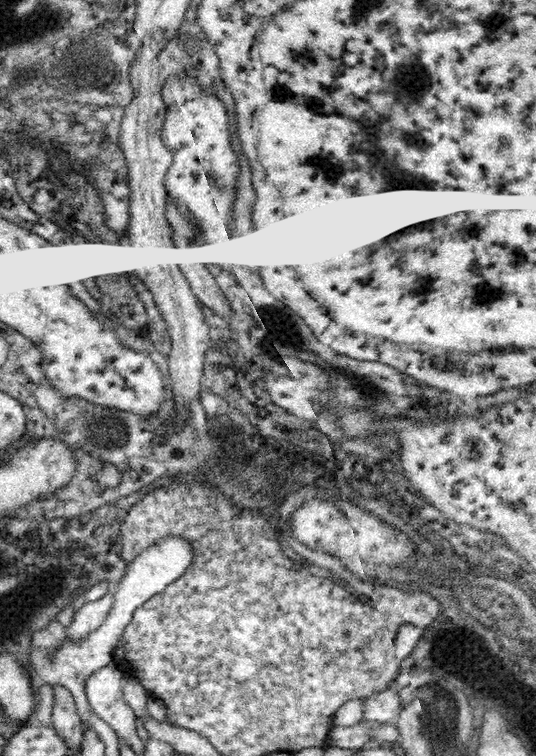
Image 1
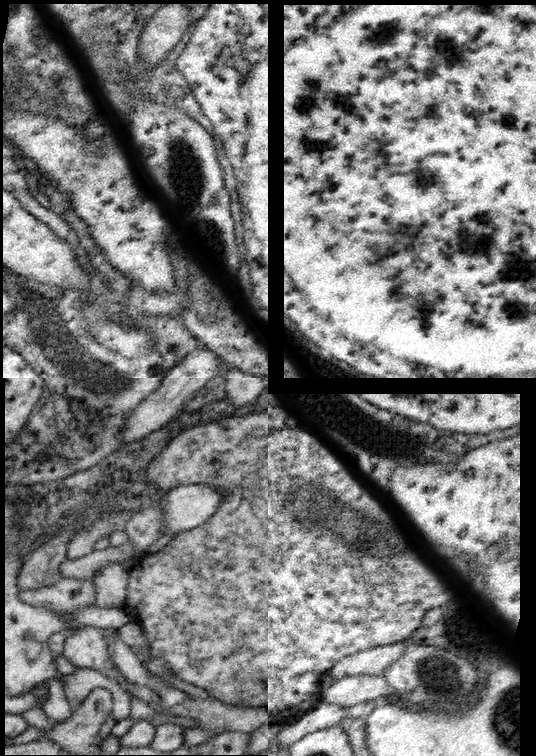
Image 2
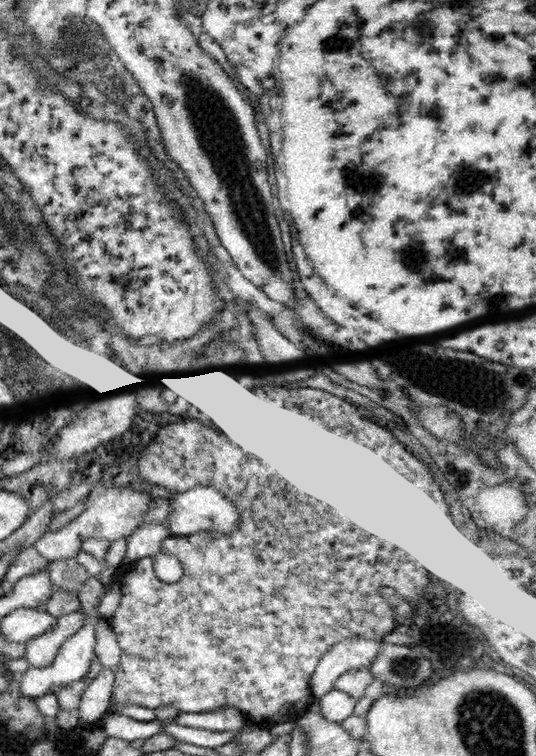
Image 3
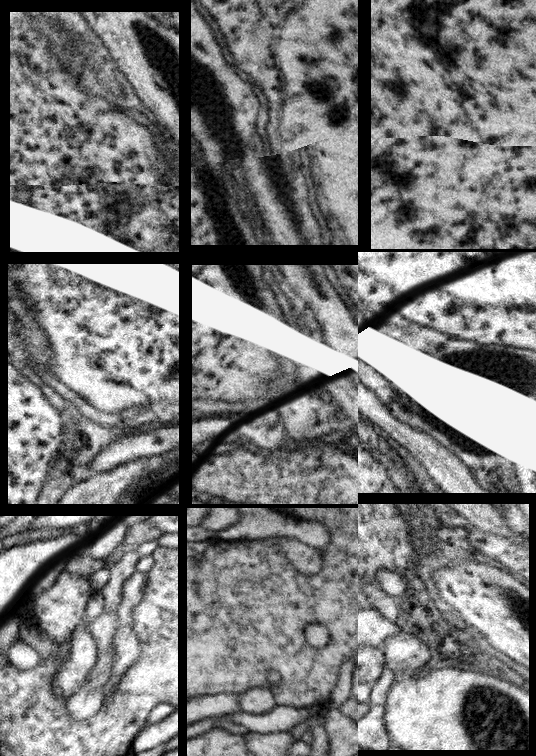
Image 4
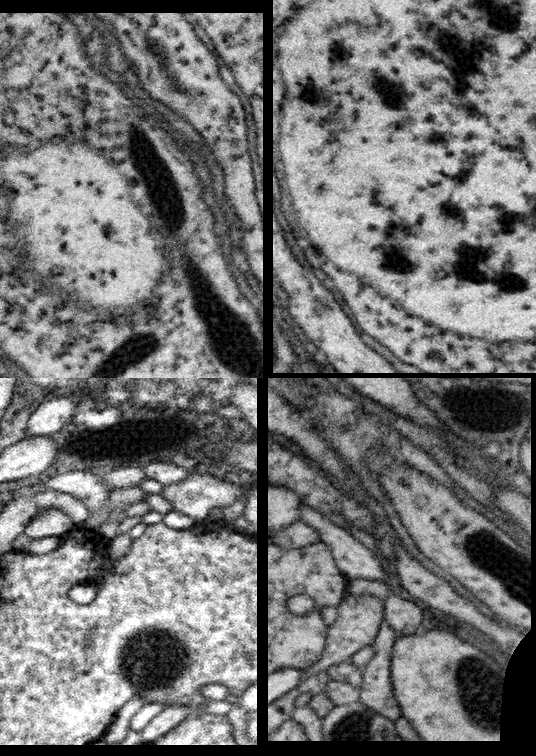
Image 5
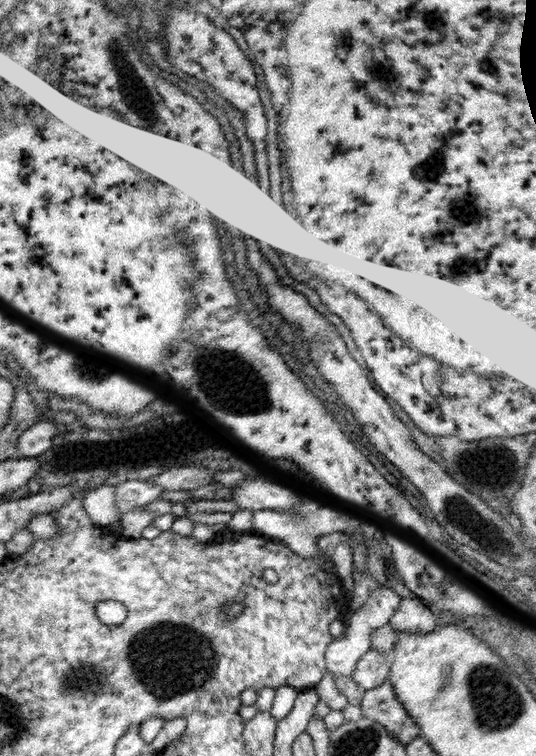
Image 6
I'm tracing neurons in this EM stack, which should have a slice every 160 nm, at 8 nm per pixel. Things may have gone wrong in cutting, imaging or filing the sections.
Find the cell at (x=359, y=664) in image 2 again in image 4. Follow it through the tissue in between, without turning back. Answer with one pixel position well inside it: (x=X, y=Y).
(x=368, y=628)

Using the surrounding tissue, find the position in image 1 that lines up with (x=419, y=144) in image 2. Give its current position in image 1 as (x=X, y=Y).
(x=410, y=101)

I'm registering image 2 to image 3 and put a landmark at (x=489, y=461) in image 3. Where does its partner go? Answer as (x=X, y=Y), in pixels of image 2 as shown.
(x=435, y=528)

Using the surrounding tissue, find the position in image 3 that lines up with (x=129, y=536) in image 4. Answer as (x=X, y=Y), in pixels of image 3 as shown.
(x=115, y=526)

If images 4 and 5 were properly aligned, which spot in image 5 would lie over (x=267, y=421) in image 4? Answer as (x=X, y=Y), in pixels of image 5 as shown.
(x=239, y=397)

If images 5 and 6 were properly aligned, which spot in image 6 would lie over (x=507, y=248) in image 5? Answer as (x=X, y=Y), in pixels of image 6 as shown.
(x=506, y=248)

